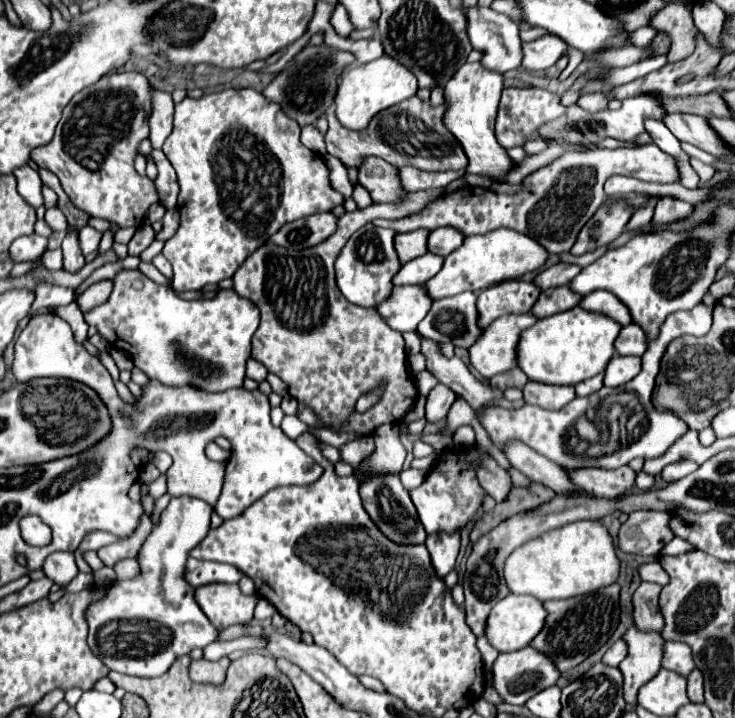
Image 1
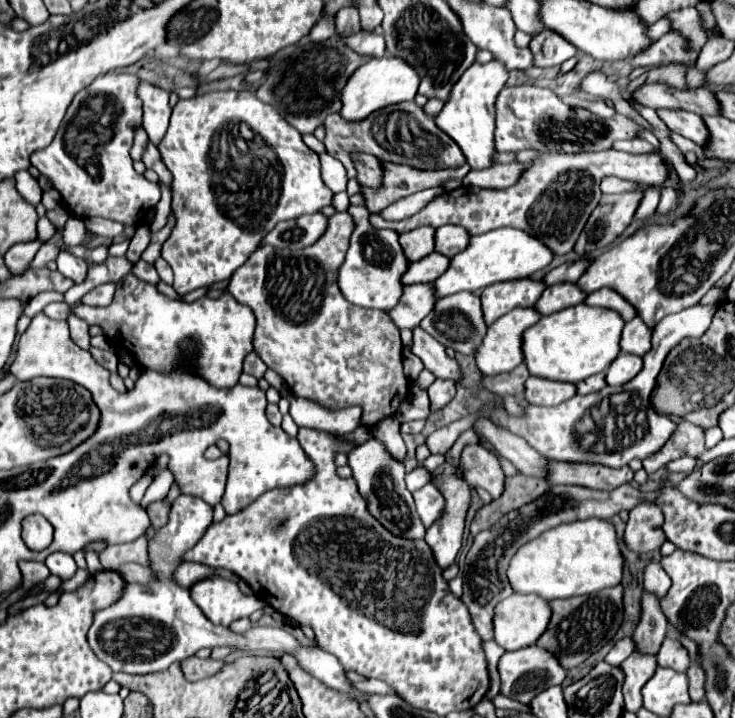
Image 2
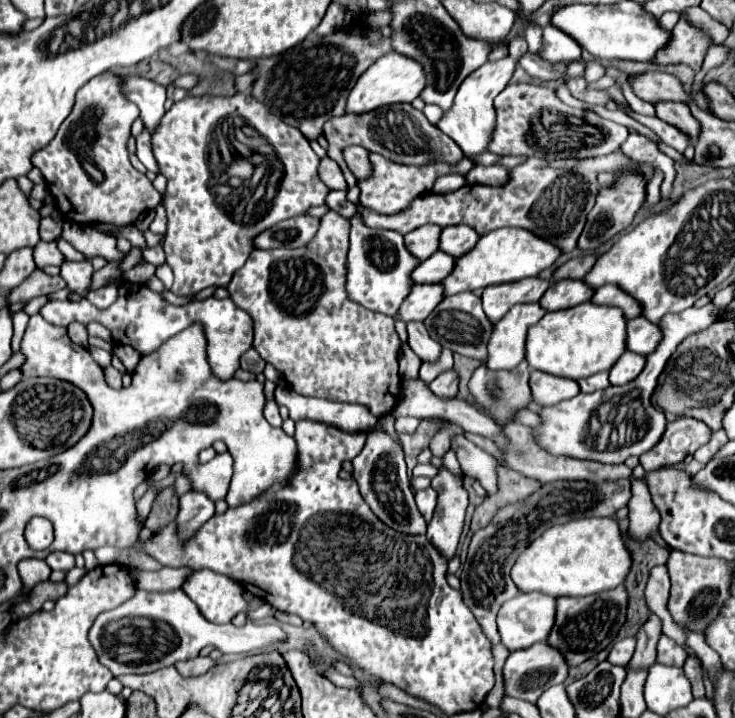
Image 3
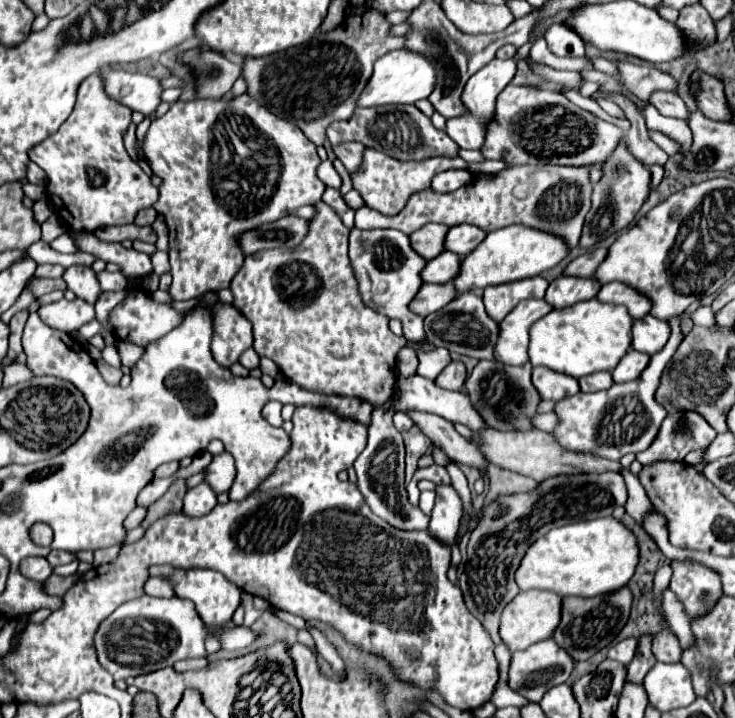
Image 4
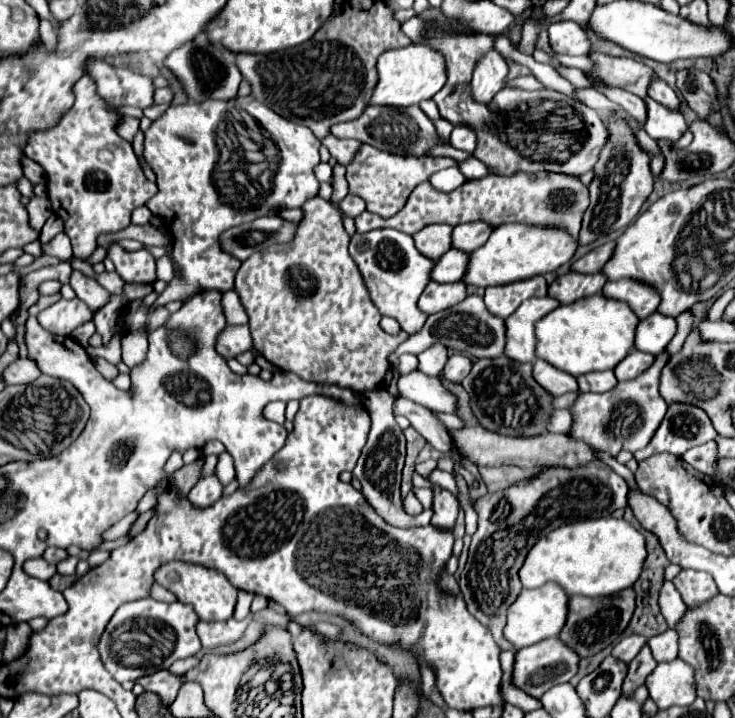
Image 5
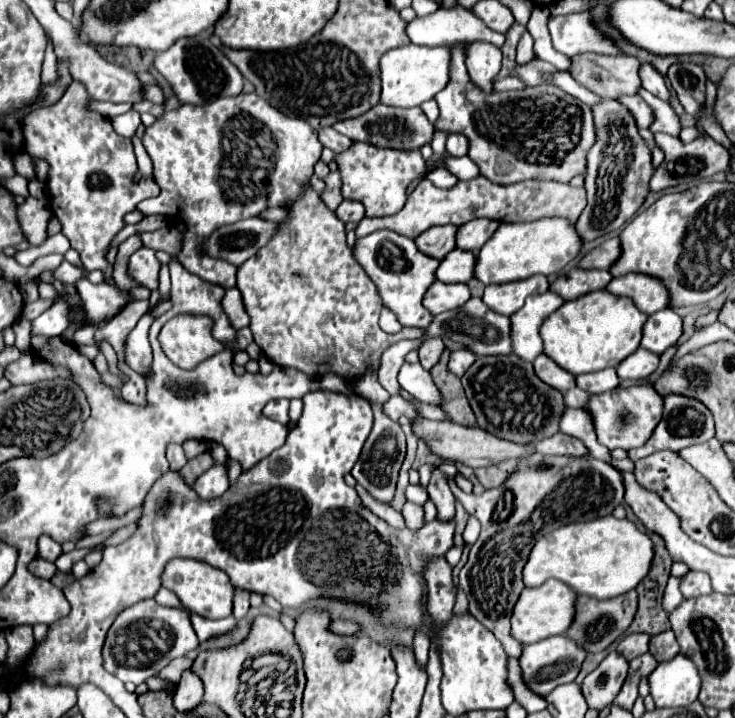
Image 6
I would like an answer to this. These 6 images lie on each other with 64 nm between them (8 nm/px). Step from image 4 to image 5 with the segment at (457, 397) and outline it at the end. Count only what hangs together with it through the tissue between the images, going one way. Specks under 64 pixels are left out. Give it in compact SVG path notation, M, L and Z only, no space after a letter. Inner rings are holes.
M420 370L400 376L396 386L398 386L396 398L412 400L432 412L456 414L458 410L458 398L448 388L444 388L440 378L430 378Z

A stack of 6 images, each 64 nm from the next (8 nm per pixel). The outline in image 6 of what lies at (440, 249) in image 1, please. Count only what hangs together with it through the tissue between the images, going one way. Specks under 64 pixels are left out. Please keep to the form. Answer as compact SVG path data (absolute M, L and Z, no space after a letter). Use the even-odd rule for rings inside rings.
M486 218L470 220L470 222L466 222L466 224L462 224L458 228L458 232L456 232L456 246L462 248L462 250L478 252L490 240L490 236L496 232L498 226L500 226L500 222L486 220Z

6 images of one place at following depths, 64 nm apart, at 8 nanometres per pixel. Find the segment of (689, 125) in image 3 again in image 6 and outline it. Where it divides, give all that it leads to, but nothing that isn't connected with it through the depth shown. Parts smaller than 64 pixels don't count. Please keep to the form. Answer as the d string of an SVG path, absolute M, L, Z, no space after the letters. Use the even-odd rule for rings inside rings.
M642 64L642 88L646 88L650 94L658 96L664 102L670 102L670 90L664 78L650 64Z

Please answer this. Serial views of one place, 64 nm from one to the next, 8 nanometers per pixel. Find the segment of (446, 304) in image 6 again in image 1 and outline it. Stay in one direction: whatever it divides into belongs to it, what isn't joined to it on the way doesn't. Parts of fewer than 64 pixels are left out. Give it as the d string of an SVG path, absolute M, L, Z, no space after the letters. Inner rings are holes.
M394 286L390 296L376 306L376 312L392 330L412 332L424 320L432 306L422 286Z

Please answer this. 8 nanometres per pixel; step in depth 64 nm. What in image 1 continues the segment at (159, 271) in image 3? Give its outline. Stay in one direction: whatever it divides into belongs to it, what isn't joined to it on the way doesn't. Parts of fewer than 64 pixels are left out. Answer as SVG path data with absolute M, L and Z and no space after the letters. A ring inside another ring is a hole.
M162 254L157 255L153 260L152 260L154 266L164 275L166 276L169 281L172 280L173 276L173 271L172 271L172 266L168 262L166 258Z

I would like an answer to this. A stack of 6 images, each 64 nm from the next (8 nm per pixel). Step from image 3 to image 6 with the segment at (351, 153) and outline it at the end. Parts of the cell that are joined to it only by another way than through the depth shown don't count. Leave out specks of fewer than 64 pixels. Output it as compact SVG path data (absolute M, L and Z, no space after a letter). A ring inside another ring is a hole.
M324 128L322 132L318 132L318 140L322 142L322 146L330 148L336 156L342 154L342 152L346 152L346 150L354 144L350 138L346 138L346 136L334 132L332 128Z

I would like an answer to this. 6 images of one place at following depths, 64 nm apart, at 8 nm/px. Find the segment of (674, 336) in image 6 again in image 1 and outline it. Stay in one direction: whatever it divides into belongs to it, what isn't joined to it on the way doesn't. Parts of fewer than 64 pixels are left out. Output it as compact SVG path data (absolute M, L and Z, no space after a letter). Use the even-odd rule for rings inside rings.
M628 324L620 330L618 338L616 338L616 352L622 356L642 356L648 348L646 344L646 336L642 332L642 328L638 328L638 324Z

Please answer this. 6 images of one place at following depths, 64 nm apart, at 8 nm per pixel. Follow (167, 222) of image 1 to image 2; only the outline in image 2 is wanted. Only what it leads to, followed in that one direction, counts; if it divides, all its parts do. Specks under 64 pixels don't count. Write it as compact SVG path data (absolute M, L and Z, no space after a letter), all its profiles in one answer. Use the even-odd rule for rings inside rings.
M170 214L168 216L168 224L160 230L160 232L156 232L156 234L152 234L152 242L164 242L170 234L172 234L172 228L174 228L174 224L176 224L176 218L174 218L174 214Z

